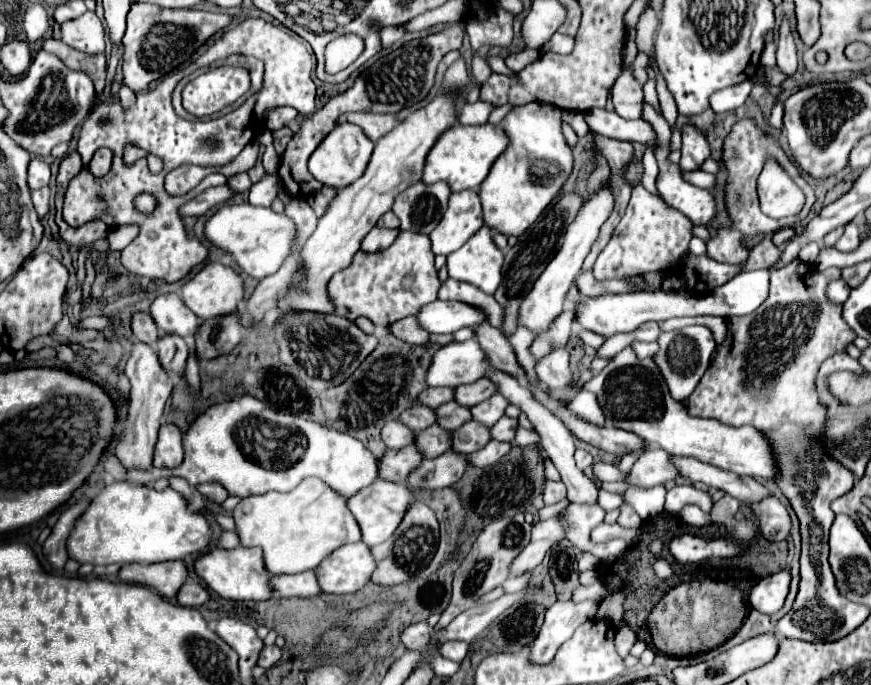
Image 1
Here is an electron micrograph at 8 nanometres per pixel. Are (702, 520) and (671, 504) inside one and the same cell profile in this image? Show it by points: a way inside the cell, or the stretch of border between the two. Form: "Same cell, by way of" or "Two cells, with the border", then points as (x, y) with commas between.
Two cells, with the border (676, 517), (677, 513), (681, 512), (681, 509), (686, 504), (696, 504), (696, 506), (700, 507), (700, 510), (709, 512)

